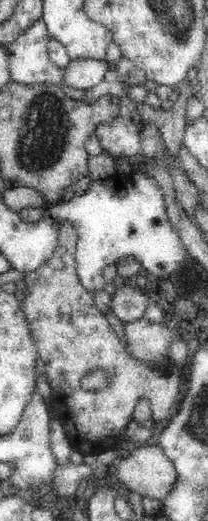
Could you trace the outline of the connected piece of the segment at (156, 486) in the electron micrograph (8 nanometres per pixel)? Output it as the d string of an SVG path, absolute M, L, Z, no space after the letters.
M139 444L128 458L118 462L116 476L130 491L138 492L146 502L151 498L163 501L176 482L176 469L160 445Z

